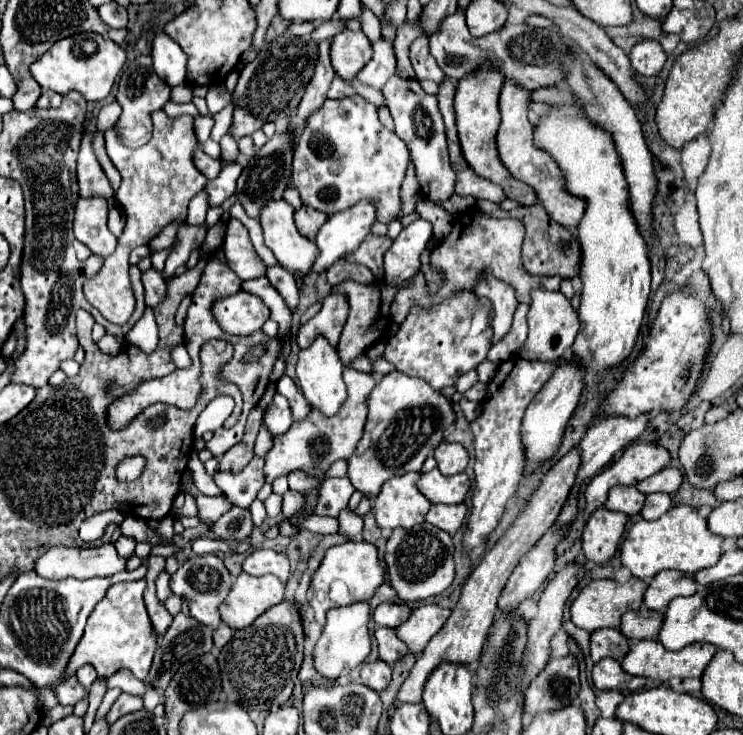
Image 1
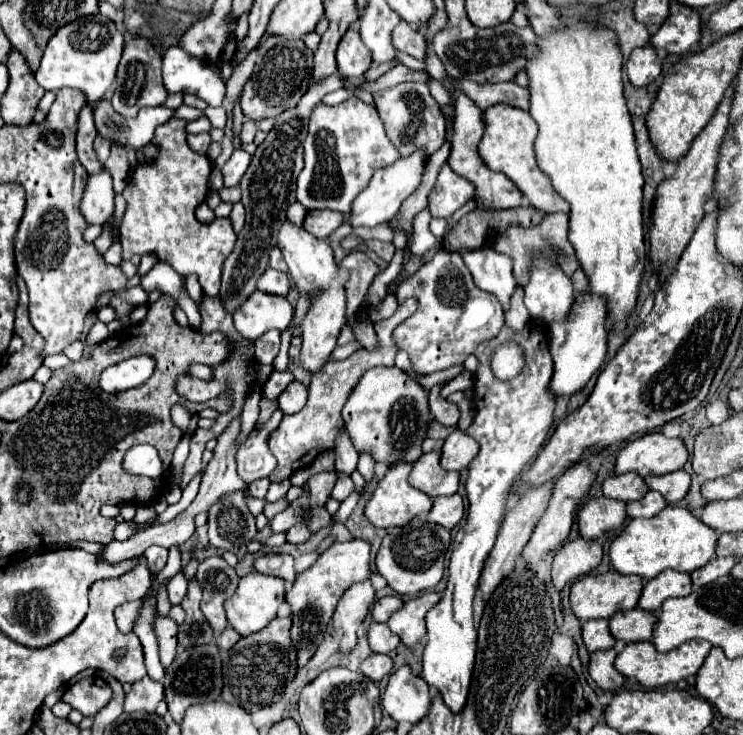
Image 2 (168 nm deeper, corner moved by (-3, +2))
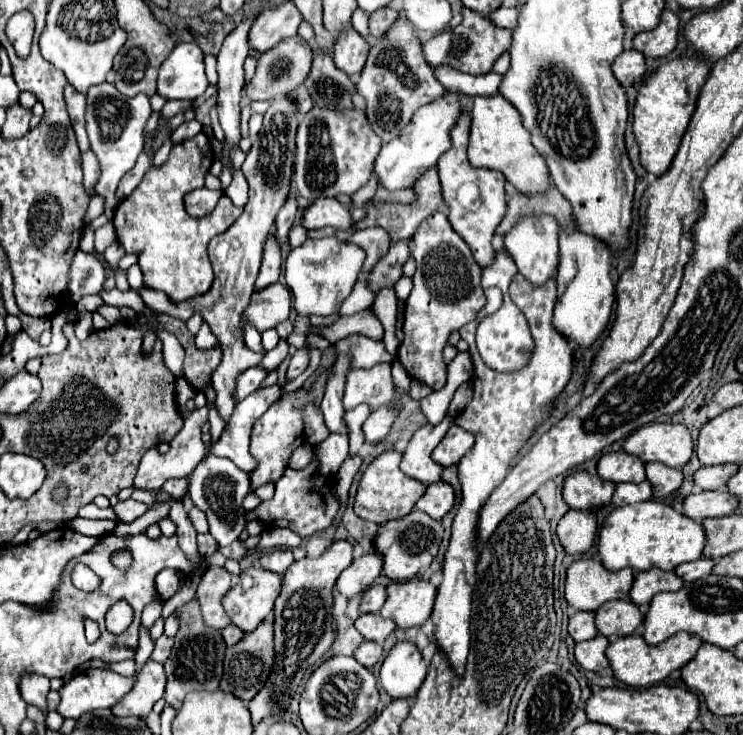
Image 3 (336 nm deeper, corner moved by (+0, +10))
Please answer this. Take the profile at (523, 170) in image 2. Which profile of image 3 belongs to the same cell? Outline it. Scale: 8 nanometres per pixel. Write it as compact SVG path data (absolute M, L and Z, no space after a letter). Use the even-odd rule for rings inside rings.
M500 94L494 96L474 96L472 104L472 128L468 144L468 160L474 168L498 170L504 174L506 182L524 194L544 192L550 186L550 172L546 170L544 158L536 152L530 142L530 132L522 126L518 110L506 102Z

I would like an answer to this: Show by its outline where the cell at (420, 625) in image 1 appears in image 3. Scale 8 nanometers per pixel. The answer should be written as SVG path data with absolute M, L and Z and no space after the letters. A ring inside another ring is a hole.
M414 578L408 582L392 582L386 586L386 602L380 614L394 620L402 630L422 626L432 614L434 598L436 588L428 580Z

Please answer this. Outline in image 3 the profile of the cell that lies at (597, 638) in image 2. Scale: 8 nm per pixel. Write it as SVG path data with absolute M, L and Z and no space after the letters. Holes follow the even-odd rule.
M574 612L568 622L568 634L576 640L590 640L598 632L594 630L594 612Z

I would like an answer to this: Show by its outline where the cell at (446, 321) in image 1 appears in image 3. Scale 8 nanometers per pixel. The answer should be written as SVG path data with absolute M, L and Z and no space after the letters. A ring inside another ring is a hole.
M434 212L422 220L412 236L410 250L416 260L416 274L414 288L406 300L406 320L402 326L404 340L398 346L398 360L410 378L424 382L432 390L440 390L446 384L442 350L452 330L460 330L474 320L480 308L486 304L486 296L480 286L482 268L442 212Z

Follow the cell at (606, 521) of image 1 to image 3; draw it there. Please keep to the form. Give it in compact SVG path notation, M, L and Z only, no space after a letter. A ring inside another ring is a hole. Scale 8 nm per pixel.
M576 472L566 476L562 486L564 502L576 510L596 510L612 500L616 484L606 482L590 472Z

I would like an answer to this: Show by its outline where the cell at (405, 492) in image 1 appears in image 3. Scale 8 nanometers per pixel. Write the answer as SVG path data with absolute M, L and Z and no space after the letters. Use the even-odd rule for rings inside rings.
M388 450L388 452L382 452L378 458L374 458L370 462L370 466L364 470L362 480L358 484L356 502L354 502L354 512L362 520L370 520L370 522L376 522L376 524L386 524L390 520L404 518L406 514L410 514L410 510L414 508L414 504L418 502L418 498L424 494L426 486L422 482L406 476L398 468L400 458L402 458L400 452Z

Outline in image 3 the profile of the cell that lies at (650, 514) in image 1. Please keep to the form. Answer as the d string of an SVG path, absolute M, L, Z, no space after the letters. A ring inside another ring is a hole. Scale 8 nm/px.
M644 480L644 482L640 482L640 484L632 484L632 482L616 484L612 502L614 502L616 506L626 506L626 504L644 502L644 500L650 500L650 498L652 498L652 486L650 486L648 480Z

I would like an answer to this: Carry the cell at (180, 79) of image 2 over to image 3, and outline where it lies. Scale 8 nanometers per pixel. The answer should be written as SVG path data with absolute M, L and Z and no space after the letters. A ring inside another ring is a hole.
M180 42L160 66L158 94L166 100L194 100L206 86L204 52L198 44Z

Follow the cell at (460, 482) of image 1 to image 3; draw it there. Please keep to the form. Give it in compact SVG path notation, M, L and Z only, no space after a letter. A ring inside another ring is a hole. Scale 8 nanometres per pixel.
M446 414L444 420L436 426L432 426L432 424L420 426L408 442L408 448L400 462L400 470L404 474L408 474L410 478L420 480L422 484L440 482L442 468L438 464L434 464L430 454L438 446L438 442L444 438L450 424L452 424L452 416Z

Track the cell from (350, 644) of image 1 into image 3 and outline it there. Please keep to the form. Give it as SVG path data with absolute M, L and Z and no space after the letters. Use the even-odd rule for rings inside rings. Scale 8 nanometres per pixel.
M378 552L362 554L352 560L352 564L340 574L336 588L348 598L364 592L370 584L374 584L376 576L382 572L382 556Z

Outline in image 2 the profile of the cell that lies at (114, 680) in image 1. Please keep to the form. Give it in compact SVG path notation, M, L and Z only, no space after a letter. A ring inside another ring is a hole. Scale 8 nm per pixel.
M149 676L133 682L131 692L125 696L125 712L133 710L145 710L153 712L157 704L163 698L163 686L159 682L153 682Z

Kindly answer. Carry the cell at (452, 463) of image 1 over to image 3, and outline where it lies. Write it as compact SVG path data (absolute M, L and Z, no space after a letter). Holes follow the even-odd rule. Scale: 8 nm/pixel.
M450 426L450 430L442 438L442 442L434 448L432 460L436 464L440 464L442 468L454 466L470 450L470 446L474 446L474 434L462 430L460 426L458 428L456 426Z

